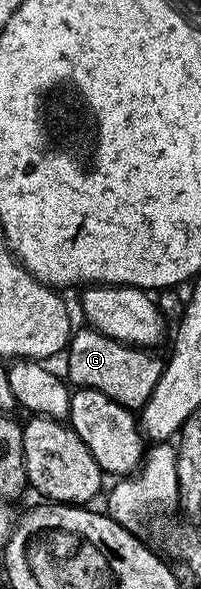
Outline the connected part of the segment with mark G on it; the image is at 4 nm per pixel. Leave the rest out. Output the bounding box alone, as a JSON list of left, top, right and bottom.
[65,326,164,410]

